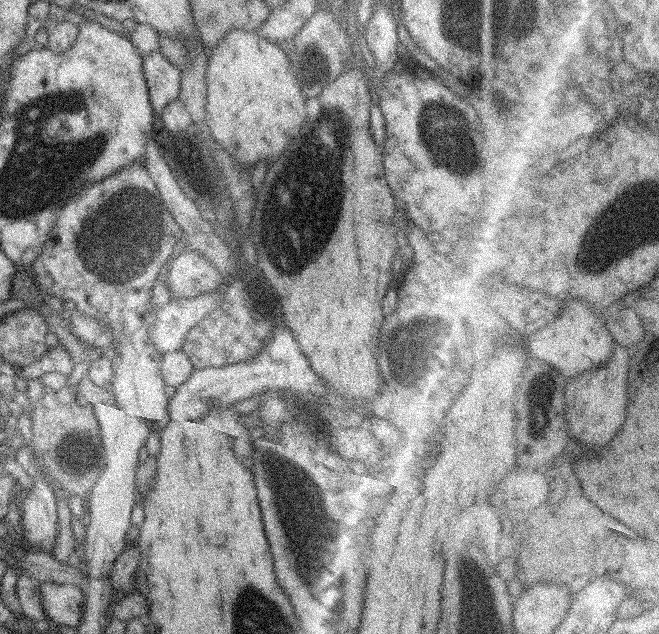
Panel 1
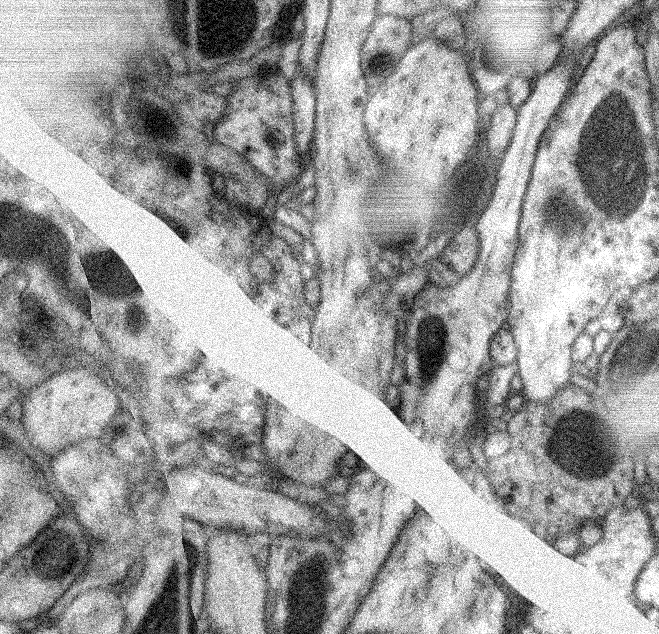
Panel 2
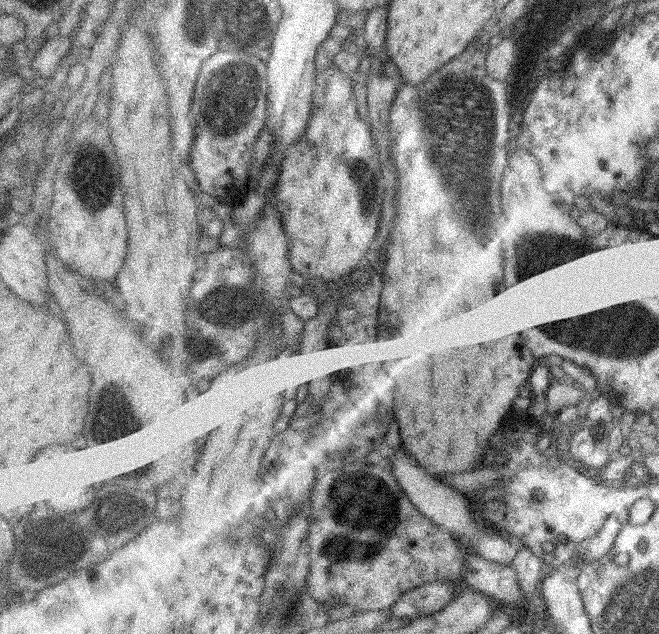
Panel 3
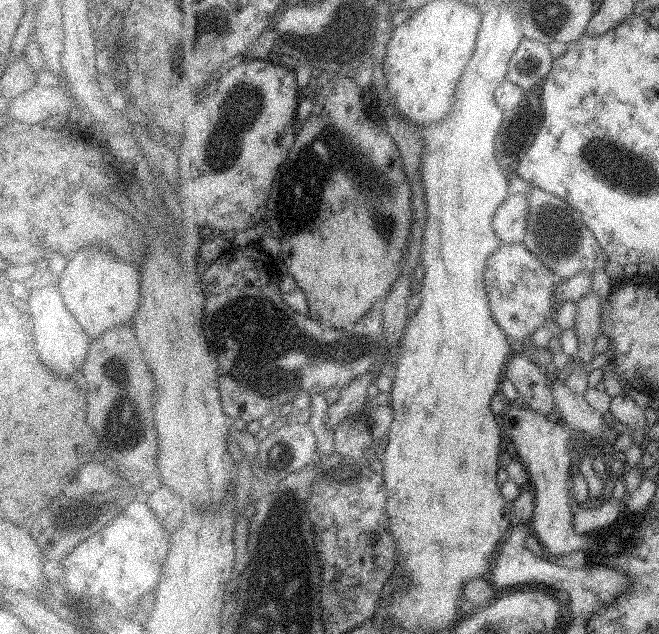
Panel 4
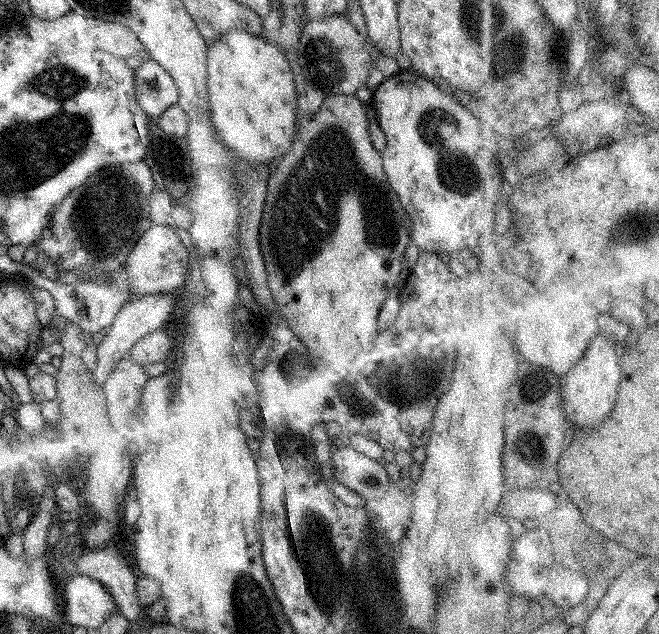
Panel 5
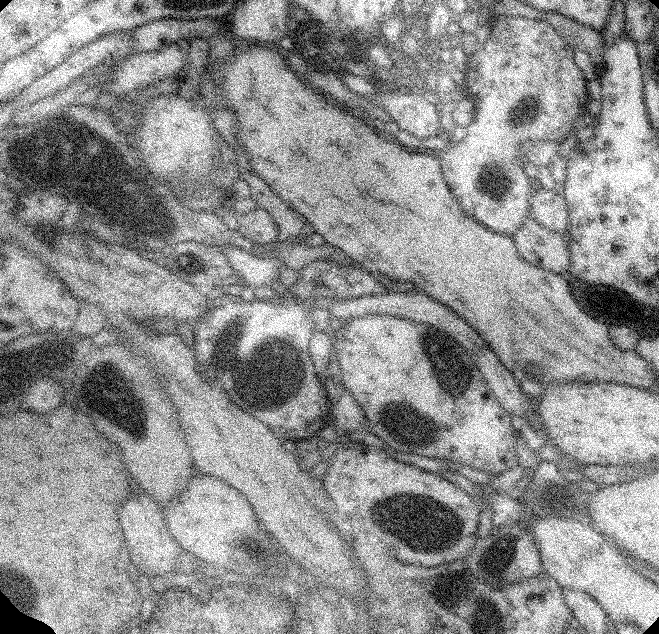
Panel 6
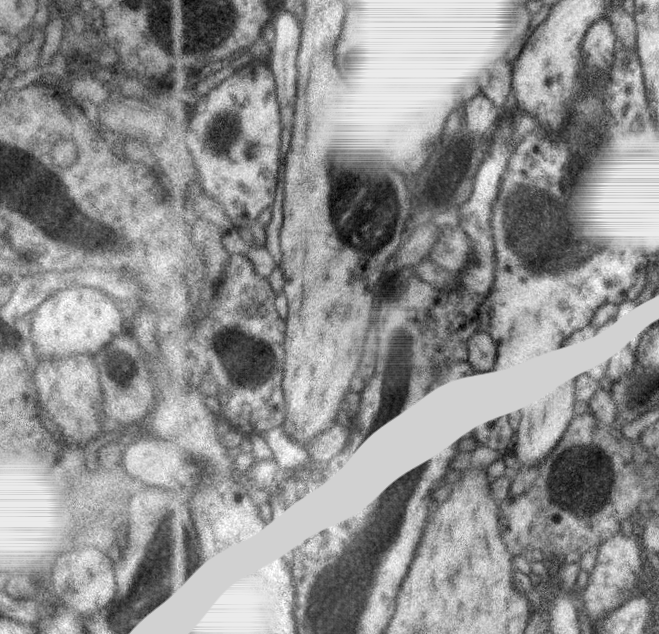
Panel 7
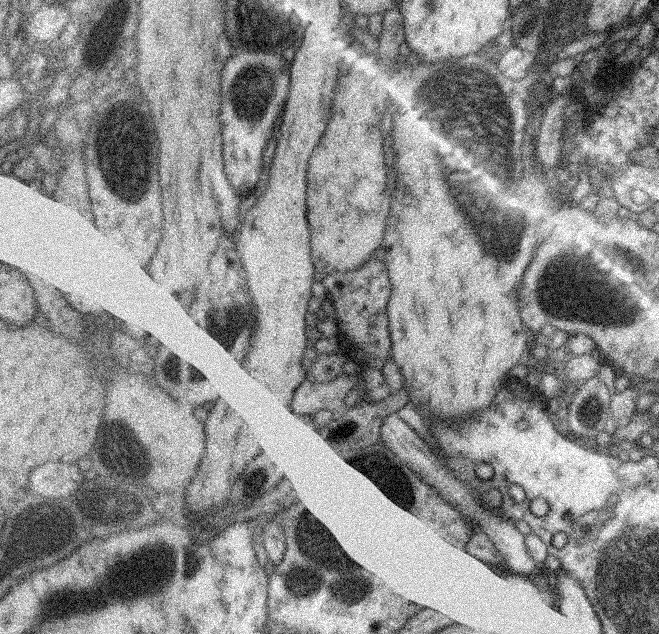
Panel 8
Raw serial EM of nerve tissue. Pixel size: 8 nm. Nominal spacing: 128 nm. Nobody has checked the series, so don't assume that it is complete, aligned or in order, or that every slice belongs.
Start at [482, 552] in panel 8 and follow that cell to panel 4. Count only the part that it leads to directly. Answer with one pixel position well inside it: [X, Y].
[597, 586]

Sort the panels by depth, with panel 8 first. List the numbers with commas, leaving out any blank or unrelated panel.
8, 3, 6, 4, 5, 1, 7, 2

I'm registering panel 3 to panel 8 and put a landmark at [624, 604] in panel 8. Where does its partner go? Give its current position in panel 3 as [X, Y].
[623, 628]

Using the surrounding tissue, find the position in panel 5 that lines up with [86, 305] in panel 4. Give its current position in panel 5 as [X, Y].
[568, 325]

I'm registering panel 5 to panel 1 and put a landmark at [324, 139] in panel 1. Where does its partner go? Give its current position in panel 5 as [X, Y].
[324, 157]

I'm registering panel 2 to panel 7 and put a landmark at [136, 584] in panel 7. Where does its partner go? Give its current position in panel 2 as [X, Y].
[144, 629]

